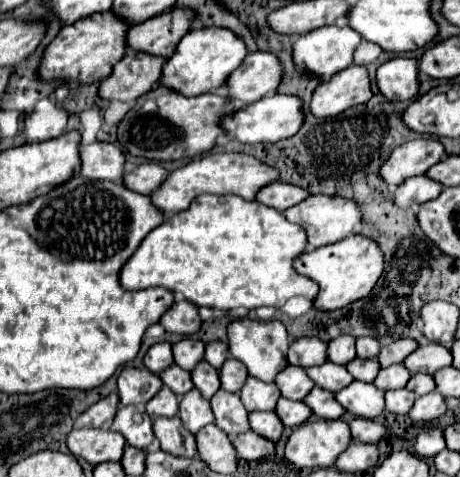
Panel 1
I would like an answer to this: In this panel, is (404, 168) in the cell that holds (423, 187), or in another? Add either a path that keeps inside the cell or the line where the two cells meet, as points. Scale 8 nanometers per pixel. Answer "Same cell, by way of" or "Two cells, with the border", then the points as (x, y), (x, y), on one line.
Two cells, with the border (392, 193), (400, 185), (402, 185), (402, 183), (404, 183), (406, 179), (410, 179), (415, 176), (426, 175)

